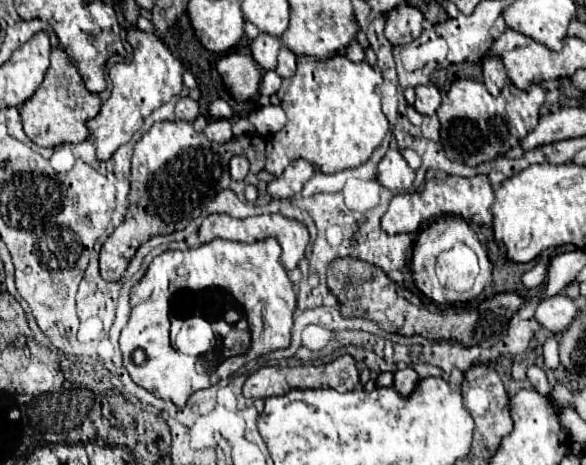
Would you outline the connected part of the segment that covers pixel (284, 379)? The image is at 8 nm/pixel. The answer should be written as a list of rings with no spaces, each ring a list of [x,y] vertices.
[[[343,355],[327,365],[313,367],[313,365],[299,365],[299,367],[261,367],[257,369],[243,385],[243,395],[251,399],[267,399],[273,395],[285,395],[291,389],[337,389],[337,391],[353,391],[359,387],[359,371],[355,367],[355,359],[351,355]]]

